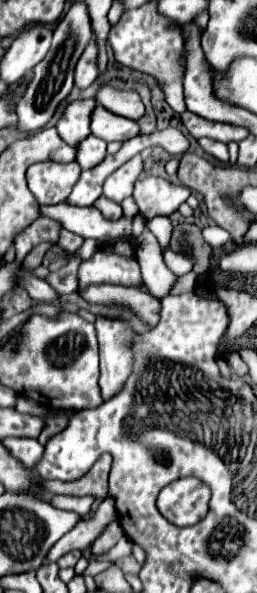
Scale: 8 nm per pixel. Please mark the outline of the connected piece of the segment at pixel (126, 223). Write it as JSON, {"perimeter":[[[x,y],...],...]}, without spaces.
{"perimeter":[[[60,202],[54,206],[44,206],[42,212],[44,216],[60,222],[66,230],[76,232],[82,238],[98,238],[100,242],[107,242],[129,236],[132,232],[132,217],[116,221],[106,220],[102,212],[94,206],[74,206],[68,202]]]}

